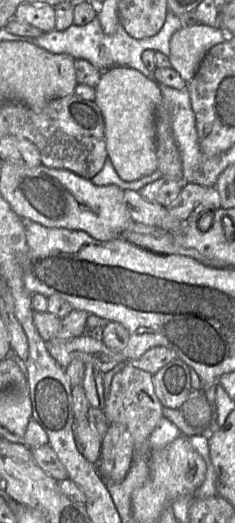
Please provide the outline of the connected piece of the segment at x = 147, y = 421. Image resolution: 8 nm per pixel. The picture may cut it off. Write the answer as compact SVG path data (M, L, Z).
M130 364L112 379L103 413L109 424L120 423L127 427L133 439L133 460L136 455L148 455L151 450L149 438L161 418L163 406L155 394L153 375Z

